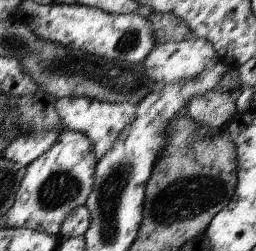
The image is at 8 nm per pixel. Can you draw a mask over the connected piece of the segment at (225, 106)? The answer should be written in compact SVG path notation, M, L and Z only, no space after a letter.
M214 89L193 97L187 103L185 113L198 125L220 128L225 127L238 111L235 99L228 92Z

